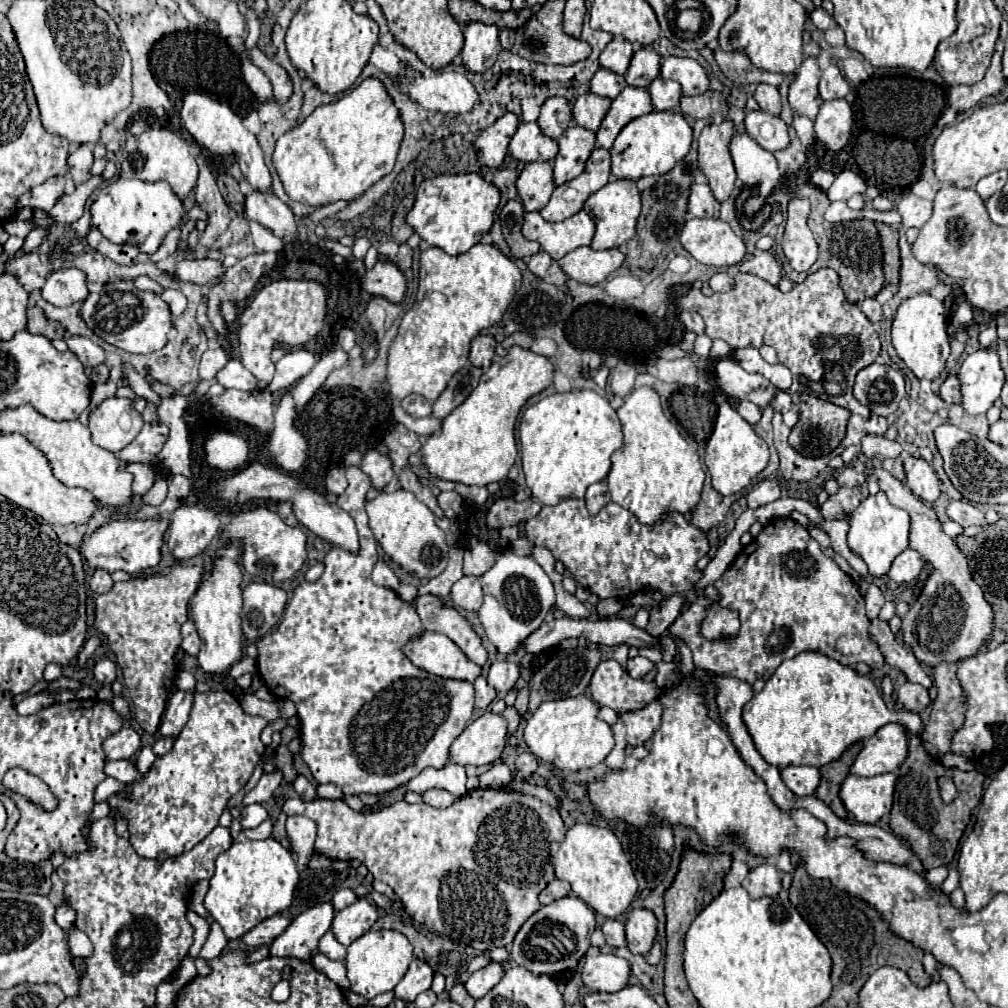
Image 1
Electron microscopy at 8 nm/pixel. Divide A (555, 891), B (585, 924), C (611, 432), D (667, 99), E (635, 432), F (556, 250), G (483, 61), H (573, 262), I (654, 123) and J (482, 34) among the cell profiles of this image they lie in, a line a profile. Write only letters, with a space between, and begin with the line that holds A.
A
B
C
D
E
F
G J
H
I

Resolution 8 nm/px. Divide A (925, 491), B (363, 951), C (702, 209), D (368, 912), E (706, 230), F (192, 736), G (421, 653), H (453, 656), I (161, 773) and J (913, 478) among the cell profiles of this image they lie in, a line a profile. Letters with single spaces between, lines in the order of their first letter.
A J
B
C
D
E
F I
G H

